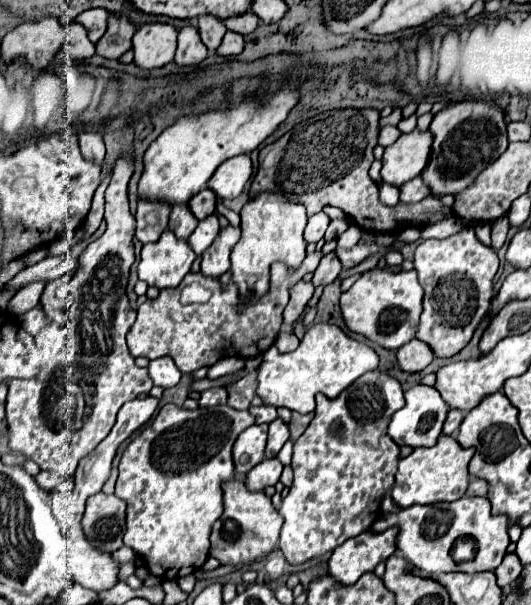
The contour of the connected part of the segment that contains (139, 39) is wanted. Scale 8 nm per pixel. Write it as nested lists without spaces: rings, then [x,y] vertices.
[[[145,24],[133,36],[133,64],[153,70],[169,64],[177,48],[177,30],[171,24]]]

